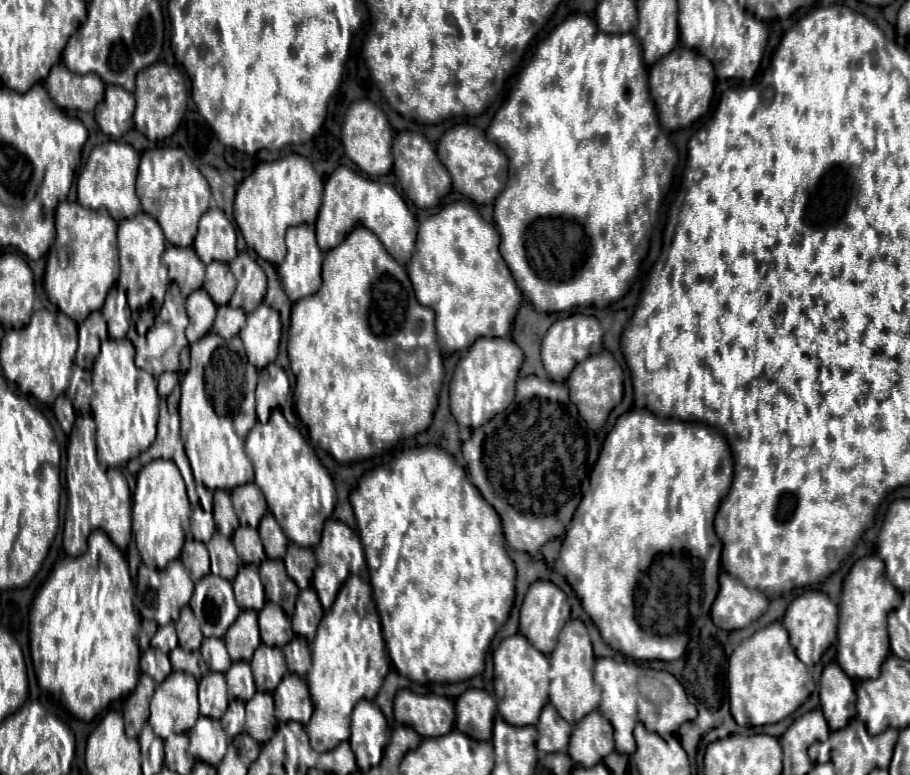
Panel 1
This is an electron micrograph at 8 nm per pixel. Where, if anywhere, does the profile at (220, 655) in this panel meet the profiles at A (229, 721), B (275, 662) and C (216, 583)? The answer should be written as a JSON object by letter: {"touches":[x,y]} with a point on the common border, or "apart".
{"A":"apart","B":"apart","C":{"touches":[213,637]}}

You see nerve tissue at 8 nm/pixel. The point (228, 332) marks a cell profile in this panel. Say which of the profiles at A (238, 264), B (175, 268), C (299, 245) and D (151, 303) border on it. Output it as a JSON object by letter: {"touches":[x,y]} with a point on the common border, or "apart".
{"A":{"touches":[239,308]},"B":"apart","C":"apart","D":"apart"}

